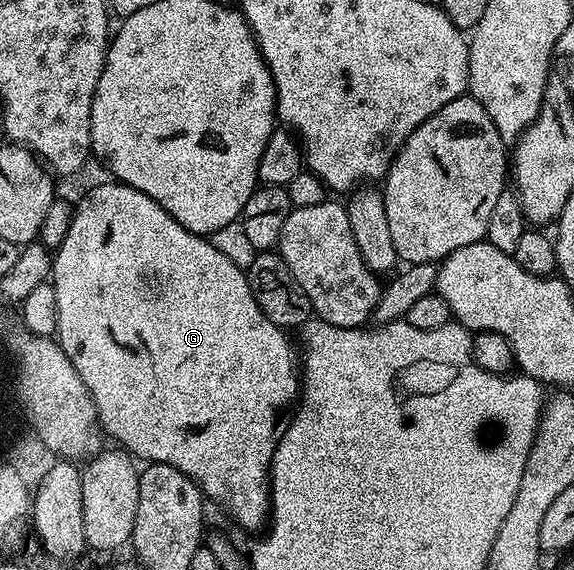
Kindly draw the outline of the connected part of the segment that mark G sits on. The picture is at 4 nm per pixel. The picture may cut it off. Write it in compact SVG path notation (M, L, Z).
M110 180L111 182L103 182L100 186L95 186L83 199L80 200L79 206L74 207L69 230L65 232L65 238L61 240L58 250L54 251L53 261L49 281L55 289L57 296L57 341L61 349L65 352L65 356L69 356L69 360L73 364L73 368L77 368L77 376L81 376L81 380L85 384L85 388L91 393L91 399L95 405L95 411L99 417L99 424L102 433L108 439L111 438L112 443L118 444L128 454L136 459L142 460L144 463L160 462L165 465L172 465L177 471L183 472L189 480L199 486L202 493L208 499L211 498L219 506L224 506L231 513L231 518L243 530L259 530L262 531L268 525L269 515L271 512L271 461L273 460L273 452L277 448L277 444L281 440L281 436L285 432L288 422L291 420L292 413L299 401L301 393L301 362L297 357L297 350L291 347L291 338L284 327L273 324L273 320L269 320L269 316L265 316L265 312L261 312L261 308L257 304L257 300L253 300L253 292L249 288L249 280L247 279L247 271L244 267L233 264L233 260L229 260L221 252L217 252L217 248L213 248L213 244L202 234L194 234L185 229L177 220L173 220L173 216L169 216L169 212L165 212L153 201L149 196L145 196L145 192L137 192L137 188L132 186L124 186L118 180Z

